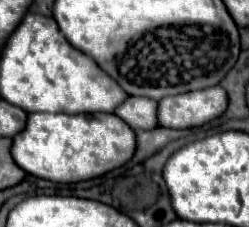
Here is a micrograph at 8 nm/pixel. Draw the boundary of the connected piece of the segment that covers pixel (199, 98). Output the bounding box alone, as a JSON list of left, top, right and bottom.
[158,86,226,128]

